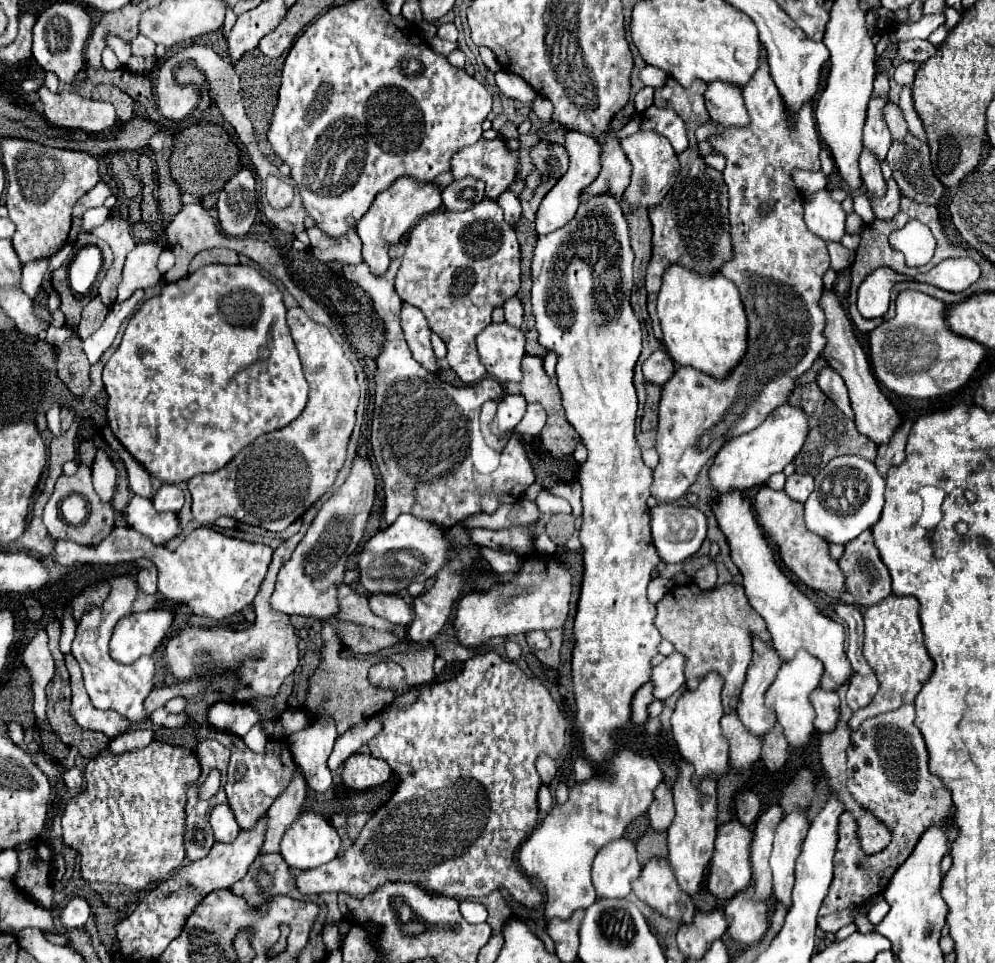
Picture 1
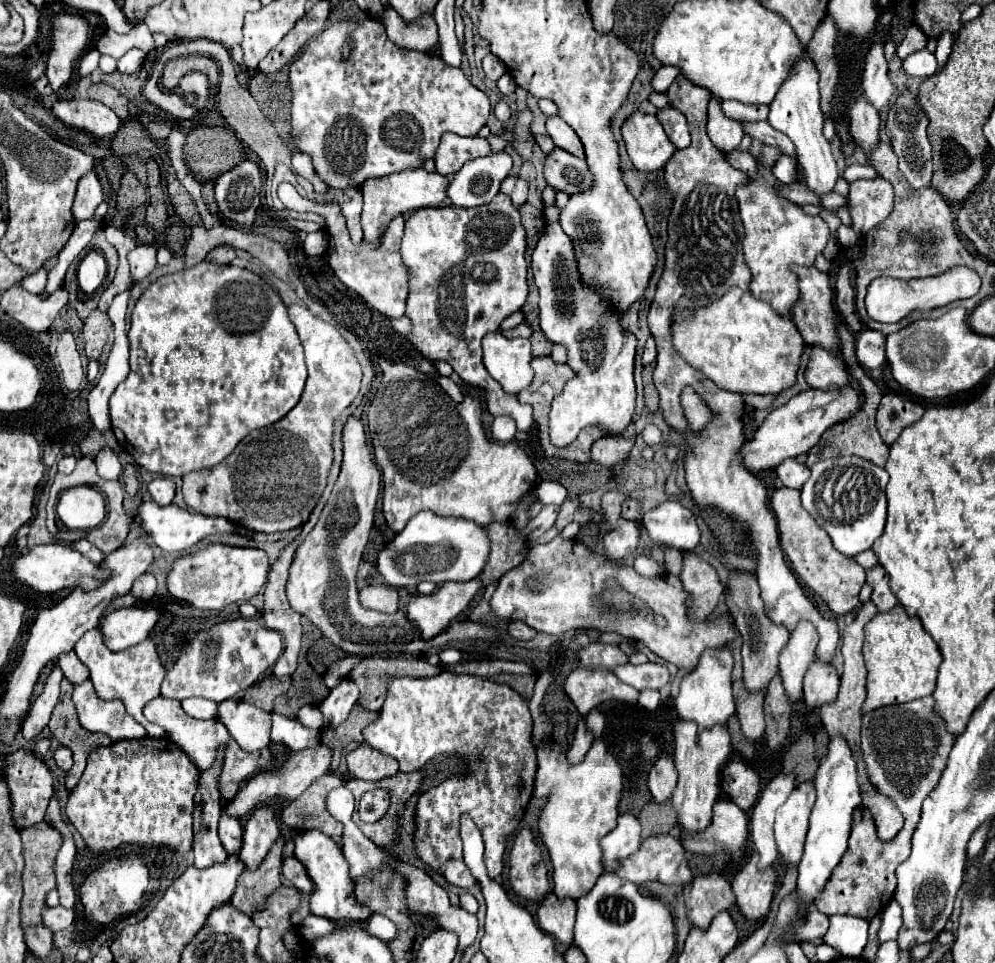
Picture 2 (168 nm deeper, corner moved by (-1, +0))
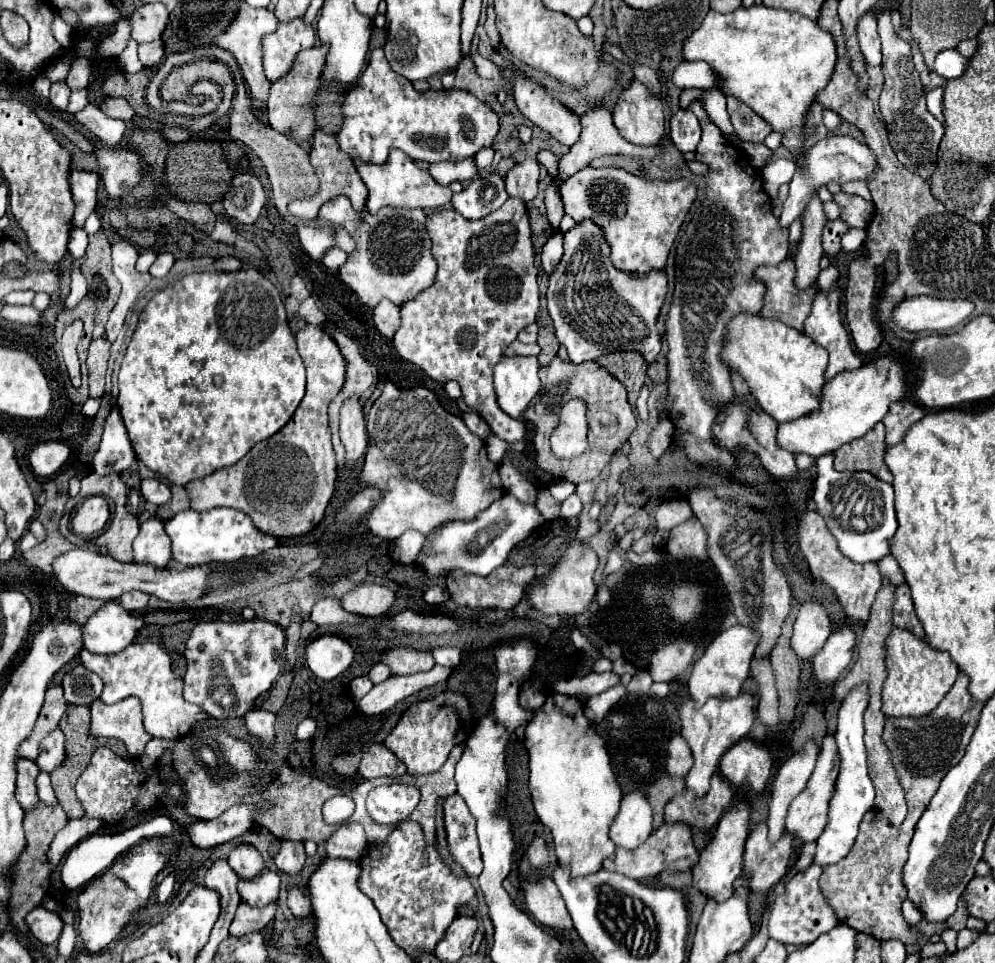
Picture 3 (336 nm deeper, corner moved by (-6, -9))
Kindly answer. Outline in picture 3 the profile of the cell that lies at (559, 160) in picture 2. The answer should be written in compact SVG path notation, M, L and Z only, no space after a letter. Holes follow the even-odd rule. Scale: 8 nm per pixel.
M582 168L574 176L570 176L562 184L562 204L564 212L572 216L578 224L584 220L592 220L604 234L606 242L610 244L610 260L612 264L628 274L644 276L652 270L664 270L672 244L680 232L680 226L690 210L690 204L696 200L696 186L684 178L678 180L644 180L634 176L622 168Z

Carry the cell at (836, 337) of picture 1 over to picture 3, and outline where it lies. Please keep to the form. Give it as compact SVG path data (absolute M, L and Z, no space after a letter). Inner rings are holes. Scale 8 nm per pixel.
M786 258L776 266L758 266L754 270L754 278L766 286L760 316L780 320L790 328L802 330L804 318L808 318L808 310L812 308L812 298L816 296L816 288L800 294L794 286L794 270L792 258Z

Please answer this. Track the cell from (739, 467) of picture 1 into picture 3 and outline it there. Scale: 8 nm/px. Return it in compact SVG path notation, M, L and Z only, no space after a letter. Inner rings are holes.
M882 356L860 366L858 370L846 370L834 376L822 394L820 412L812 412L794 422L784 422L778 428L778 444L788 452L804 452L814 458L838 450L842 444L852 442L872 430L888 412L888 406L906 394L906 364Z

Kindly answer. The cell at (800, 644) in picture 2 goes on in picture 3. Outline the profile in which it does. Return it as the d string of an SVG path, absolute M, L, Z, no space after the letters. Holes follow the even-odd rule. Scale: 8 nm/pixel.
M816 598L806 600L800 606L798 618L794 622L792 648L796 656L802 662L810 662L816 656L816 652L824 646L830 632L832 632L832 624L826 608Z

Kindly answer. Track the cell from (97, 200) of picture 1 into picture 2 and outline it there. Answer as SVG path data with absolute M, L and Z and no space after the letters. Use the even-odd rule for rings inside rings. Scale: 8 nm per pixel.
M87 173L87 177L83 177L83 181L79 181L79 189L77 189L75 203L73 203L73 217L77 221L91 219L103 199L105 199L105 193L103 193L103 187L101 187L97 175Z

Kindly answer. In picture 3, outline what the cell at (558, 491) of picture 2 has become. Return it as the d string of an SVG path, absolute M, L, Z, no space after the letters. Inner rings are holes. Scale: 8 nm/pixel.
M562 480L562 482L556 482L550 486L550 494L558 500L558 502L564 502L570 494L574 494L576 490L576 484L568 482L568 480Z

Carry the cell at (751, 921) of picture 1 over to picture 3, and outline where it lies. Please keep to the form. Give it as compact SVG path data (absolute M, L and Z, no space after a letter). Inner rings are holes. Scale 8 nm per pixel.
M760 822L746 842L744 874L750 876L750 892L766 894L786 874L792 854L792 836L784 830L778 842L768 840L768 826Z

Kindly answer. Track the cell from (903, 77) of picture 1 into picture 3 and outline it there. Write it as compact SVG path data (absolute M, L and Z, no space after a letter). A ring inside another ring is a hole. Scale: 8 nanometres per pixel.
M944 50L936 56L936 62L934 62L934 70L936 74L944 76L944 78L958 78L966 72L968 68L968 60L966 56L962 56L958 50Z

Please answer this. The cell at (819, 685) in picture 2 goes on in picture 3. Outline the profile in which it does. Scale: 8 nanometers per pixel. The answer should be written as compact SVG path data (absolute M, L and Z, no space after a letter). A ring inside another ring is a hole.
M836 626L828 636L822 650L814 656L814 676L822 684L834 684L842 670L848 668L852 660L852 650L856 644L856 632L850 626Z

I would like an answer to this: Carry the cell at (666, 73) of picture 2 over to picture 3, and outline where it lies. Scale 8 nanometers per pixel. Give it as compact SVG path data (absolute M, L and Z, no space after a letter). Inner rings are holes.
M702 60L694 62L682 62L672 76L674 84L678 88L716 88L720 84L720 78L716 78L716 72Z

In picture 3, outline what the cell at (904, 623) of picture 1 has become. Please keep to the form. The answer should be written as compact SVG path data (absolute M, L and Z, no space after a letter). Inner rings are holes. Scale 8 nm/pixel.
M894 628L888 642L888 678L882 686L882 712L886 716L926 716L930 714L942 698L950 692L958 666L956 662L938 650L932 650L924 640L916 638L908 630Z

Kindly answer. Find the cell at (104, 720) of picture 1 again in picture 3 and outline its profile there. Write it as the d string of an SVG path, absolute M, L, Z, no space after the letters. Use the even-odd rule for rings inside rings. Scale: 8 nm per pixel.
M130 696L116 704L104 704L102 700L92 702L92 728L94 736L118 738L126 744L132 758L138 758L144 752L146 742L152 738L142 722L142 704L140 698Z

